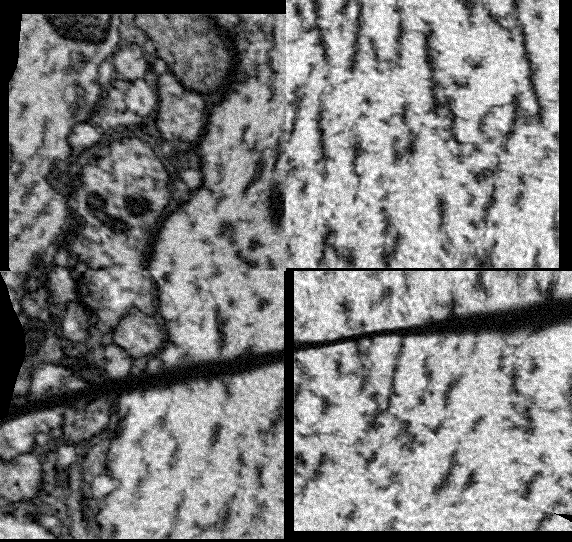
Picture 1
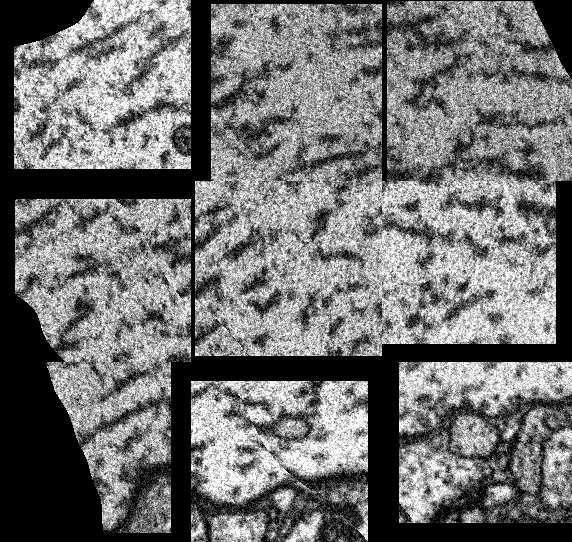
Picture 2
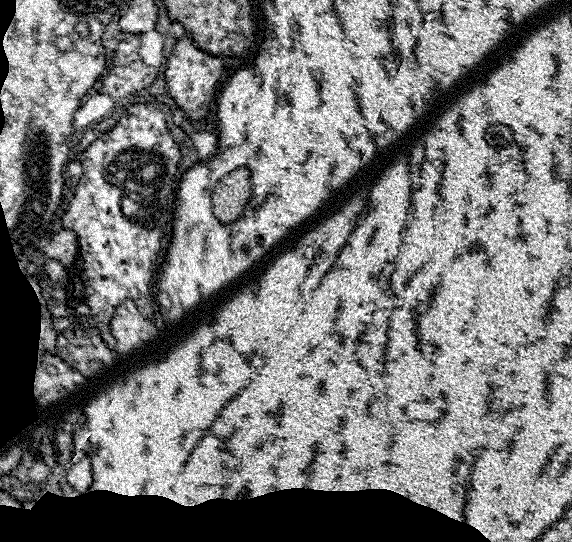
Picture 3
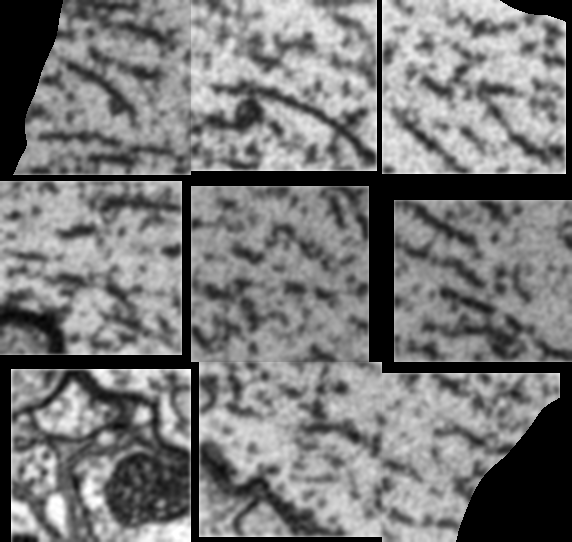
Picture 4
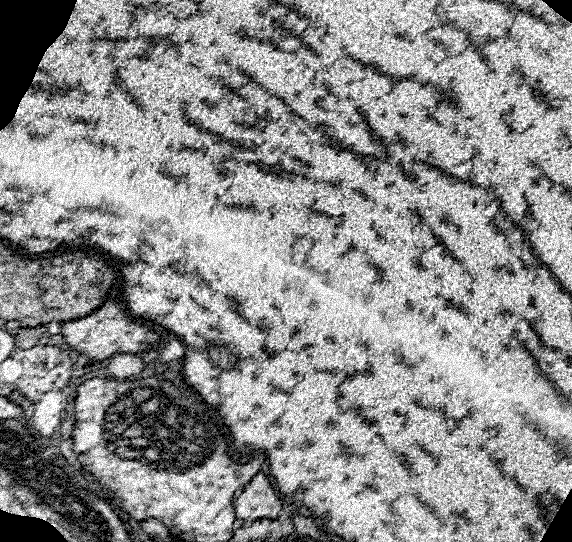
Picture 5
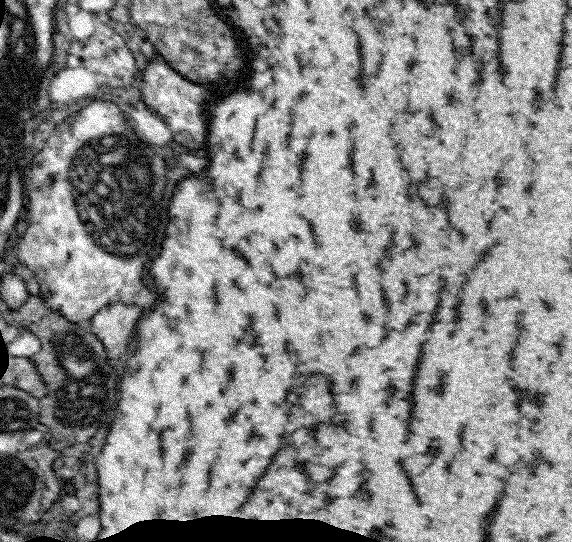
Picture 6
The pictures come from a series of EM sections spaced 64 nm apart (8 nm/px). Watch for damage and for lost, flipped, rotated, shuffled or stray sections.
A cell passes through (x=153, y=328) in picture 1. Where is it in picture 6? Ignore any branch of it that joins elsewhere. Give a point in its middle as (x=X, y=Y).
(x=116, y=325)

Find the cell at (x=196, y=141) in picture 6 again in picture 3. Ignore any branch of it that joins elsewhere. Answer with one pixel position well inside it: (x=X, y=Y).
(x=193, y=78)

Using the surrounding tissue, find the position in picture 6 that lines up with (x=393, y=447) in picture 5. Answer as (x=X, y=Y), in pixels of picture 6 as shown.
(x=203, y=418)

